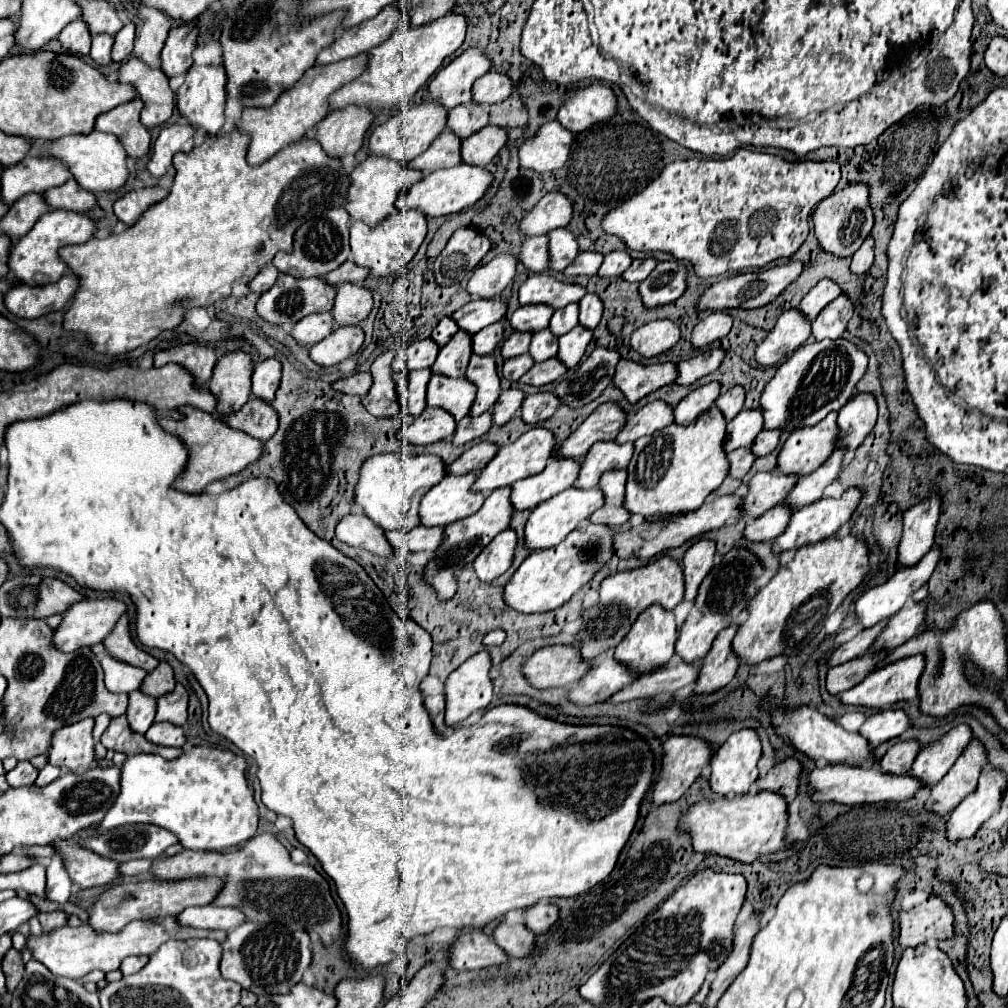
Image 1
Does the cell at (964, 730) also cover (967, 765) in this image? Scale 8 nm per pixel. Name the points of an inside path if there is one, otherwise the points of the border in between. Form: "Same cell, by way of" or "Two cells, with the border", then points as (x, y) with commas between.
Two cells, with the border (930, 788), (941, 782), (941, 779), (948, 774), (949, 769), (957, 762), (961, 753), (965, 751), (969, 743), (972, 743), (974, 738)

